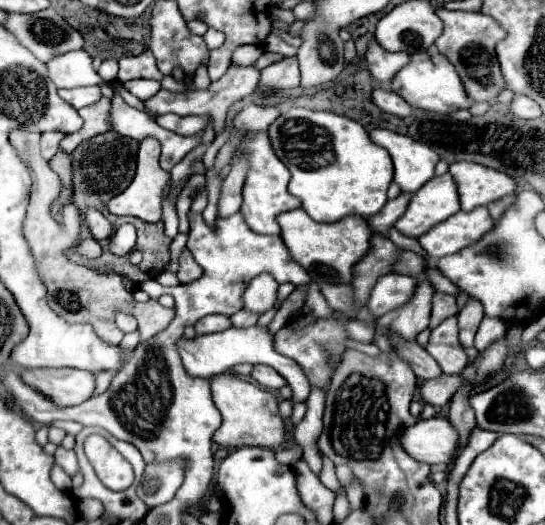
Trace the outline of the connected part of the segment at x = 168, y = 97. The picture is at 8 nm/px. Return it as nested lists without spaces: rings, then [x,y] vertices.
[[[231,64],[229,70],[225,72],[225,76],[221,80],[209,84],[209,88],[205,88],[205,90],[189,90],[189,92],[183,92],[183,94],[175,94],[175,92],[169,92],[169,90],[159,90],[153,98],[149,98],[145,102],[145,106],[155,114],[167,114],[167,112],[173,112],[173,114],[179,114],[179,116],[211,114],[214,120],[215,134],[218,135],[224,129],[227,108],[233,102],[243,100],[245,96],[249,96],[255,90],[255,86],[259,84],[259,76],[261,76],[261,72],[255,66],[233,66]]]

